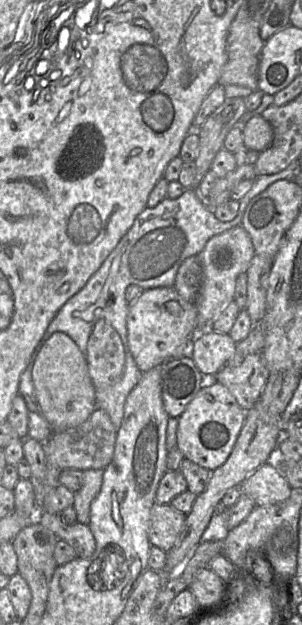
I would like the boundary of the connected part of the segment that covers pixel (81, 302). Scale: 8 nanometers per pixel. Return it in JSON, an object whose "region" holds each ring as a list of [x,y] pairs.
{"region":[[[257,176],[252,188],[239,200],[237,216],[229,222],[218,220],[211,209],[205,206],[197,192],[197,187],[186,189],[176,199],[166,197],[155,207],[146,206],[139,213],[131,228],[121,238],[100,268],[84,287],[68,299],[57,312],[33,351],[28,366],[20,376],[18,394],[24,398],[28,409],[28,437],[44,443],[53,434],[38,402],[32,374],[34,362],[42,345],[53,333],[64,332],[71,337],[85,355],[92,328],[101,319],[107,321],[118,332],[125,350],[125,367],[122,378],[106,389],[95,390],[96,408],[107,412],[118,431],[124,414],[126,398],[139,382],[143,373],[137,367],[128,346],[126,320],[129,304],[125,298],[126,288],[131,284],[136,284],[143,290],[174,286],[177,271],[183,261],[200,253],[213,236],[239,226],[249,202],[272,182],[278,180],[283,180],[283,178],[266,181],[263,176]]]}

